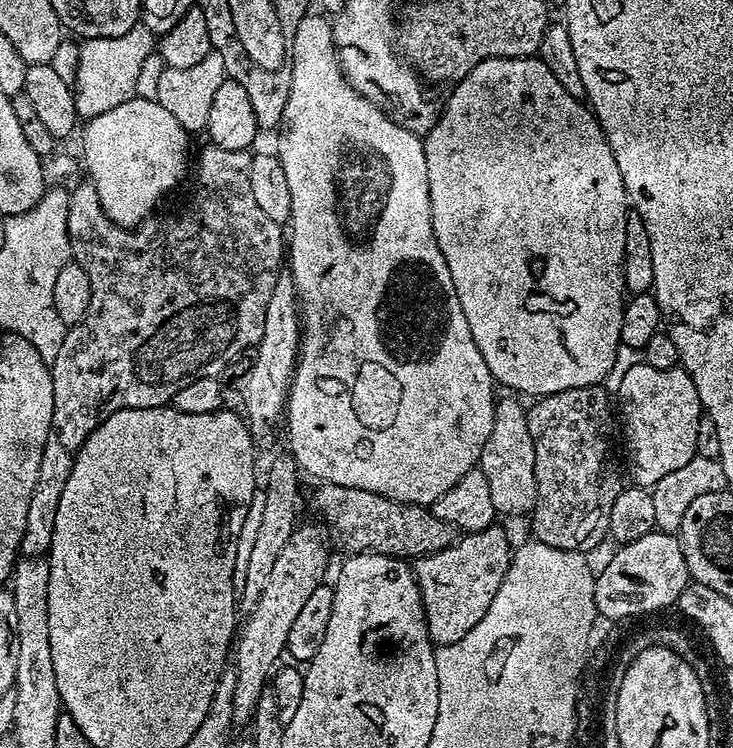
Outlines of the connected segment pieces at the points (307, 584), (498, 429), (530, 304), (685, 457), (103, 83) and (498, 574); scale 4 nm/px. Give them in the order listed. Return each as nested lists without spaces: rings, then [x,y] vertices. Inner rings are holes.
[[[301,523],[292,531],[290,542],[286,542],[282,554],[278,554],[270,578],[266,580],[266,590],[262,590],[262,598],[258,598],[258,606],[254,606],[252,611],[247,613],[245,620],[248,621],[245,624],[243,621],[239,629],[238,639],[234,644],[236,685],[232,715],[237,725],[247,725],[251,721],[258,698],[266,691],[266,685],[277,667],[276,659],[280,655],[282,657],[285,655],[290,626],[294,626],[294,618],[298,618],[306,598],[314,594],[318,585],[325,583],[327,576],[324,575],[328,572],[329,541],[326,539],[325,529],[319,523],[316,524]]]
[[[497,399],[494,426],[490,430],[490,438],[486,438],[486,446],[482,446],[478,466],[482,474],[486,474],[490,499],[501,517],[527,517],[531,513],[538,498],[538,482],[534,472],[534,438],[530,438],[528,408],[525,405],[516,400]]]
[[[495,56],[493,60],[483,60],[470,74],[466,74],[455,85],[452,97],[448,100],[448,105],[443,105],[439,113],[437,122],[428,135],[423,137],[424,153],[426,154],[426,174],[428,175],[428,185],[430,186],[430,210],[432,211],[432,225],[434,226],[434,238],[438,242],[438,250],[446,258],[446,266],[450,266],[450,278],[454,282],[454,290],[458,294],[458,302],[462,302],[462,314],[466,314],[466,323],[470,326],[470,334],[474,334],[474,342],[486,358],[486,366],[490,370],[493,381],[497,385],[505,384],[508,388],[513,388],[516,392],[525,392],[531,398],[549,396],[562,390],[574,390],[582,386],[591,384],[603,385],[610,374],[610,366],[614,366],[614,354],[618,354],[620,349],[620,335],[622,334],[622,314],[626,303],[626,289],[624,287],[624,251],[626,250],[626,218],[630,211],[628,202],[628,191],[622,178],[622,170],[618,170],[618,162],[614,162],[614,150],[602,130],[602,126],[587,103],[566,94],[562,87],[562,82],[552,73],[538,58],[525,58],[523,56]]]
[[[643,362],[632,367],[618,389],[618,412],[622,417],[626,472],[635,487],[650,490],[661,478],[666,478],[666,474],[686,466],[690,458],[697,456],[695,442],[702,409],[698,390],[683,367],[654,370],[654,366]]]
[[[144,23],[126,30],[126,34],[118,34],[114,38],[94,38],[84,40],[80,48],[80,61],[76,64],[76,72],[80,76],[88,76],[88,88],[92,92],[100,92],[105,105],[111,106],[120,100],[130,100],[136,96],[135,86],[142,62],[154,52],[154,34]]]
[[[500,526],[483,528],[480,532],[461,535],[456,543],[446,550],[438,550],[429,556],[419,557],[415,561],[416,581],[424,602],[424,613],[428,622],[428,633],[433,645],[439,646],[458,642],[465,634],[470,634],[478,622],[482,622],[482,614],[490,610],[490,602],[494,602],[494,594],[498,594],[498,586],[502,586],[502,578],[506,578],[508,568],[512,565],[513,545],[508,545],[508,536]]]

